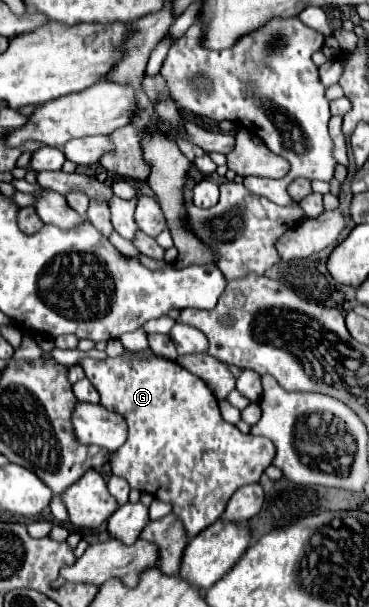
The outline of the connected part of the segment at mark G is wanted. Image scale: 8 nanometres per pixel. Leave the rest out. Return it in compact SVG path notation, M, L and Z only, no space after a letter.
M117 356L105 360L81 358L77 364L101 394L101 404L123 414L129 424L127 442L117 452L113 452L109 462L113 474L125 478L131 488L171 504L173 514L183 522L187 538L195 538L201 530L219 520L231 494L245 484L259 482L261 474L271 464L275 454L273 442L261 436L243 434L237 426L225 422L219 414L217 398L209 386L177 362L159 356L151 360L129 360Z

